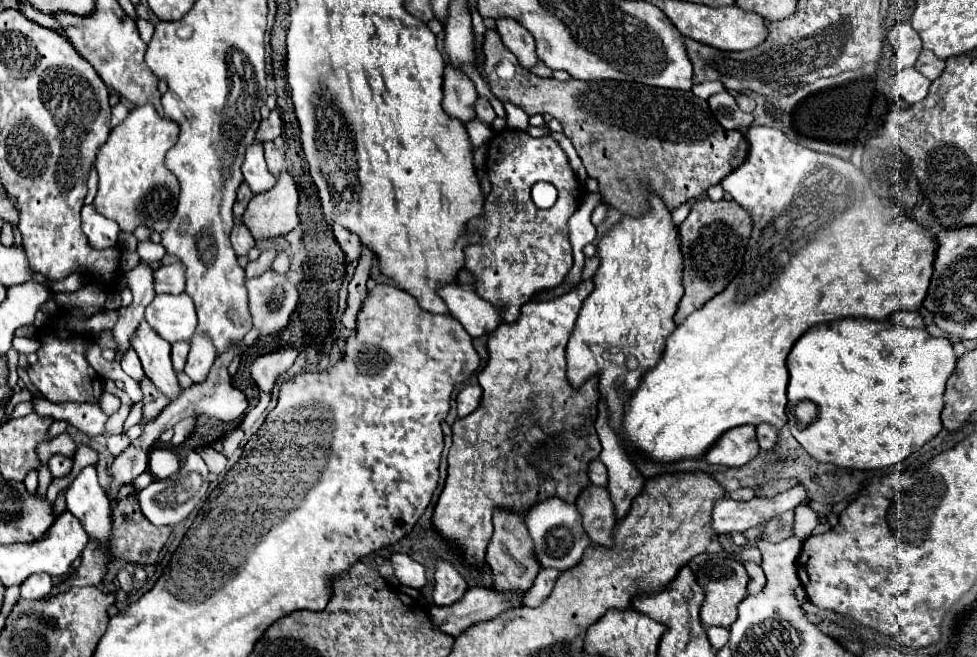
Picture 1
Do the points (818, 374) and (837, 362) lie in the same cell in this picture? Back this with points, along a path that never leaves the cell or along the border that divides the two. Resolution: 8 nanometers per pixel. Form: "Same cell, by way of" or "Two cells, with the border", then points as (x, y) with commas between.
Same cell, by way of (826, 366)

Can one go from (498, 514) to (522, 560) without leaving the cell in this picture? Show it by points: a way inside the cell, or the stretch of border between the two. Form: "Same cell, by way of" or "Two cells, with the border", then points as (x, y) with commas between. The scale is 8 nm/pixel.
Same cell, by way of (501, 533)

